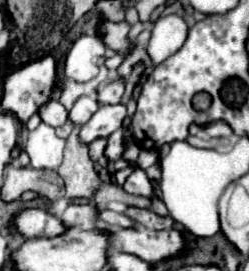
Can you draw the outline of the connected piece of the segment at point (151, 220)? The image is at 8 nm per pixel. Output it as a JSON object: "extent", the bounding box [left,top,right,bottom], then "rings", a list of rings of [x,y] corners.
{"extent":[127,208,175,230],"rings":[[[129,208],[127,214],[135,220],[135,224],[145,226],[145,228],[155,228],[155,230],[169,230],[175,226],[175,220],[171,216],[157,216],[151,210],[139,210],[139,208]]]}

